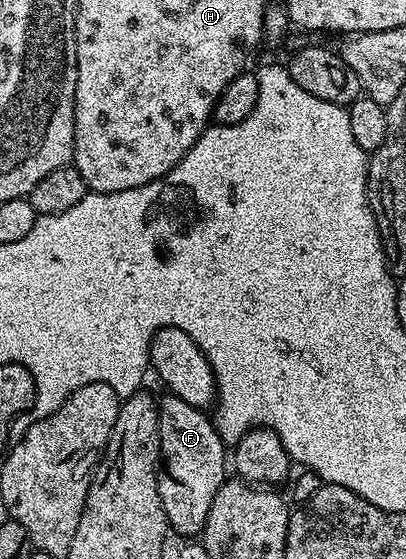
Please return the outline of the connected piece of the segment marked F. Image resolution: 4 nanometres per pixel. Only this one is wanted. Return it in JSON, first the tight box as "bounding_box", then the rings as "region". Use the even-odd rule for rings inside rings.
{"bounding_box":[159,395,225,535],"region":[[[163,395],[159,402],[159,451],[161,472],[159,494],[167,524],[172,530],[187,535],[202,534],[207,525],[213,495],[222,487],[223,449],[225,443],[215,429],[214,420],[204,410],[185,403],[185,399]]]}

